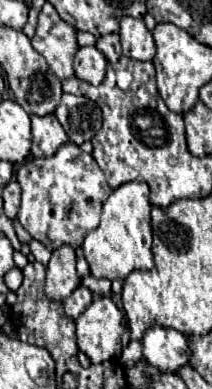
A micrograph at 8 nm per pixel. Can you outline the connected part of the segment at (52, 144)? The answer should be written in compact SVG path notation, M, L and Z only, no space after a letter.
M55 114L31 116L31 122L33 122L31 154L35 158L53 156L53 152L57 152L57 148L61 148L61 144L69 142L69 138L67 138L63 126L59 124L59 120L55 118Z

